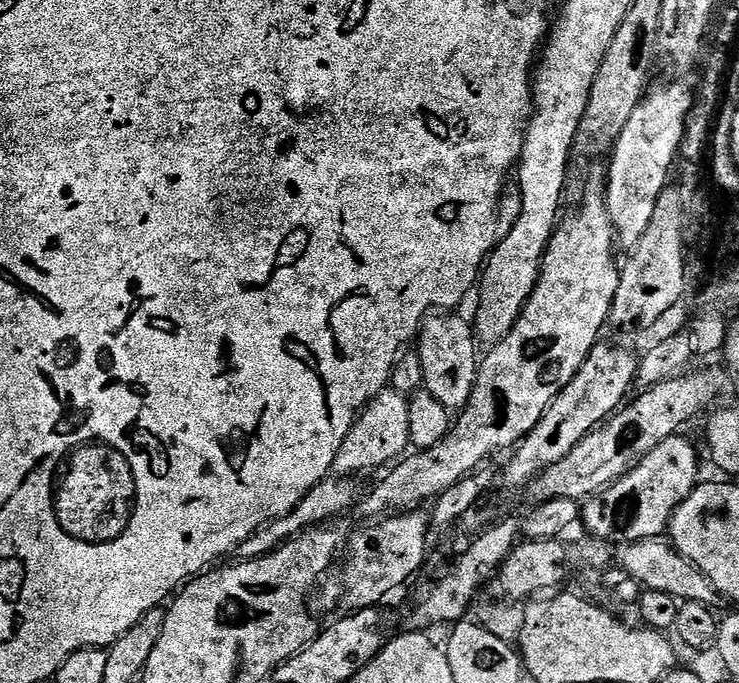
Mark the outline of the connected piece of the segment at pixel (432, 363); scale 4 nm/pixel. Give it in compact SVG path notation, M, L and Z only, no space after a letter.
M429 314L424 317L418 333L423 387L449 410L462 410L468 404L478 371L478 341L473 325L456 315L460 314Z

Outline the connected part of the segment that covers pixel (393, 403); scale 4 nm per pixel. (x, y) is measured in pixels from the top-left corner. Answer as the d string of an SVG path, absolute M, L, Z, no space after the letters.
M393 390L380 392L352 423L352 429L346 434L342 448L334 458L334 469L340 474L356 474L352 472L368 472L383 464L391 465L409 451L409 438L410 410L406 396Z

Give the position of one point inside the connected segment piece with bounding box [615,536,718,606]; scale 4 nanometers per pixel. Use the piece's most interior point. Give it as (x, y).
(654, 563)

